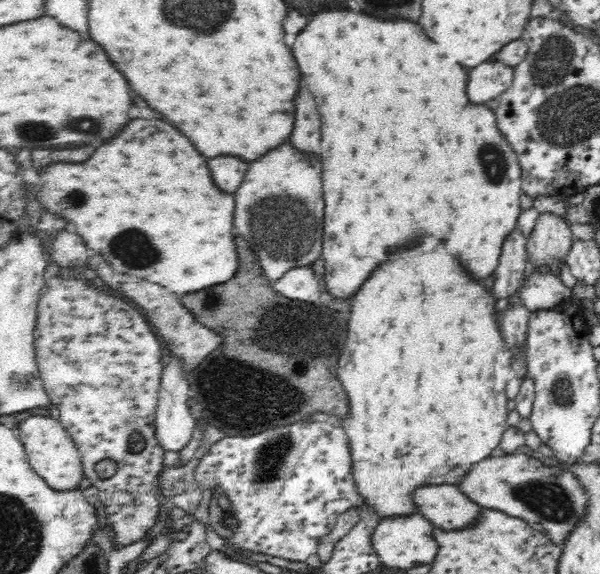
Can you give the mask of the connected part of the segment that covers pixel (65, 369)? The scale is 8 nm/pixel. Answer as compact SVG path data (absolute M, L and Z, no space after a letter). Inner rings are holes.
M51 276L47 278L45 286L43 286L42 297L39 300L38 321L35 326L35 348L37 348L37 362L39 362L39 372L41 372L41 380L43 386L49 394L49 398L55 402L55 406L59 408L59 420L63 422L63 426L67 426L67 432L71 434L71 438L75 440L79 455L81 456L82 469L84 475L91 479L93 486L99 490L99 498L103 504L103 510L107 515L108 522L113 528L112 546L115 550L123 550L127 546L133 544L141 544L141 542L151 542L151 532L153 528L159 524L161 520L161 506L163 506L163 496L165 496L162 486L162 473L165 470L165 451L163 443L159 441L158 430L155 428L155 406L157 406L157 392L159 392L159 380L163 374L163 344L161 338L151 330L151 324L147 322L147 318L137 312L129 302L125 302L125 298L121 296L113 296L109 290L93 284L93 280L89 282L86 277L82 276ZM103 460L115 461L117 472L114 477L102 480L97 476L96 468L99 462Z

